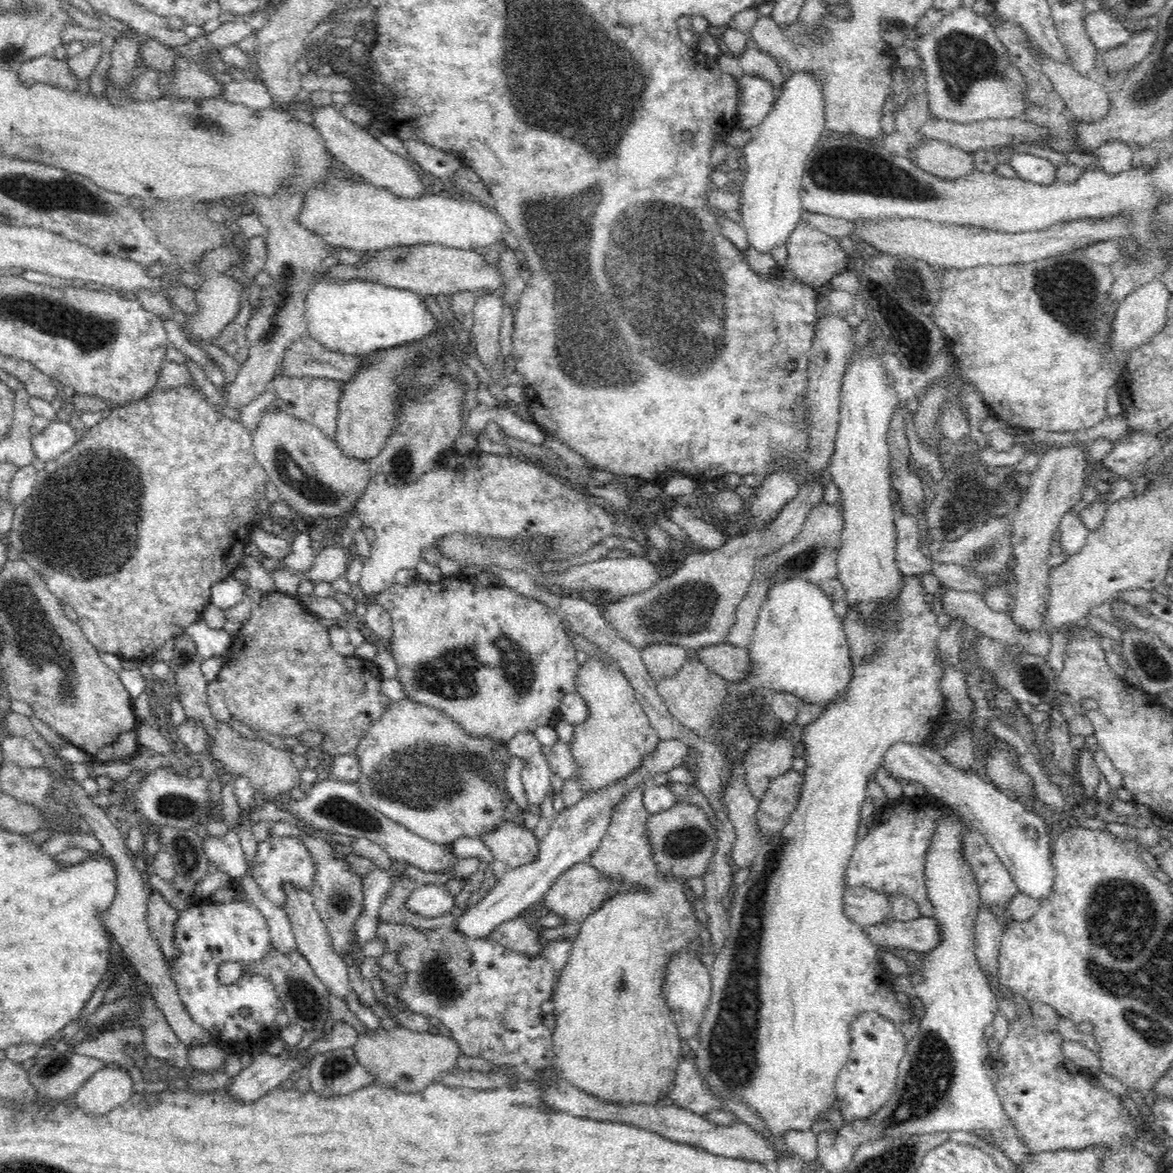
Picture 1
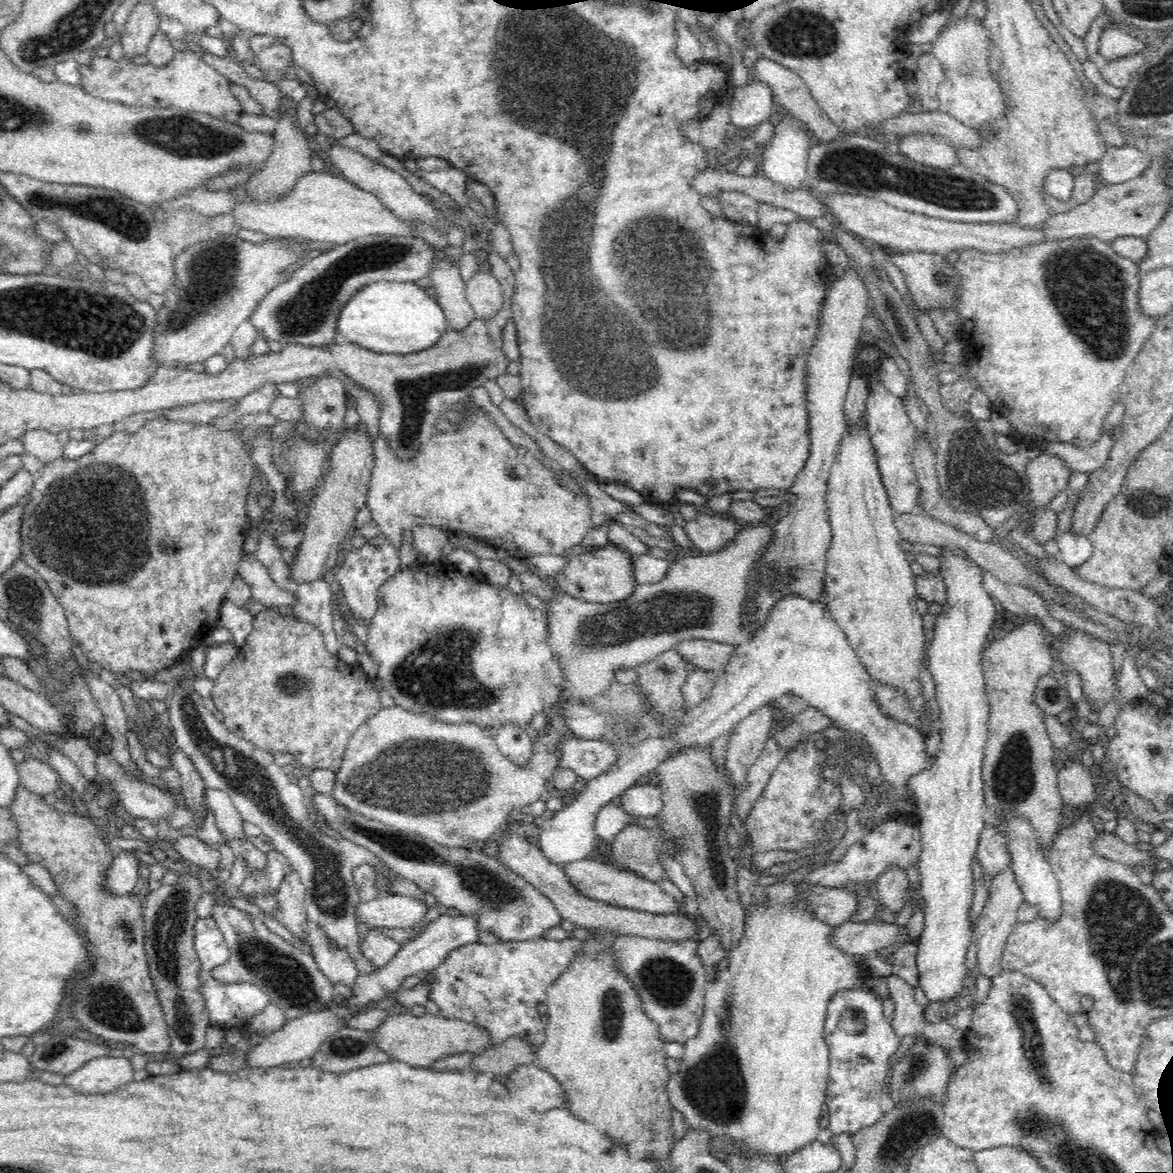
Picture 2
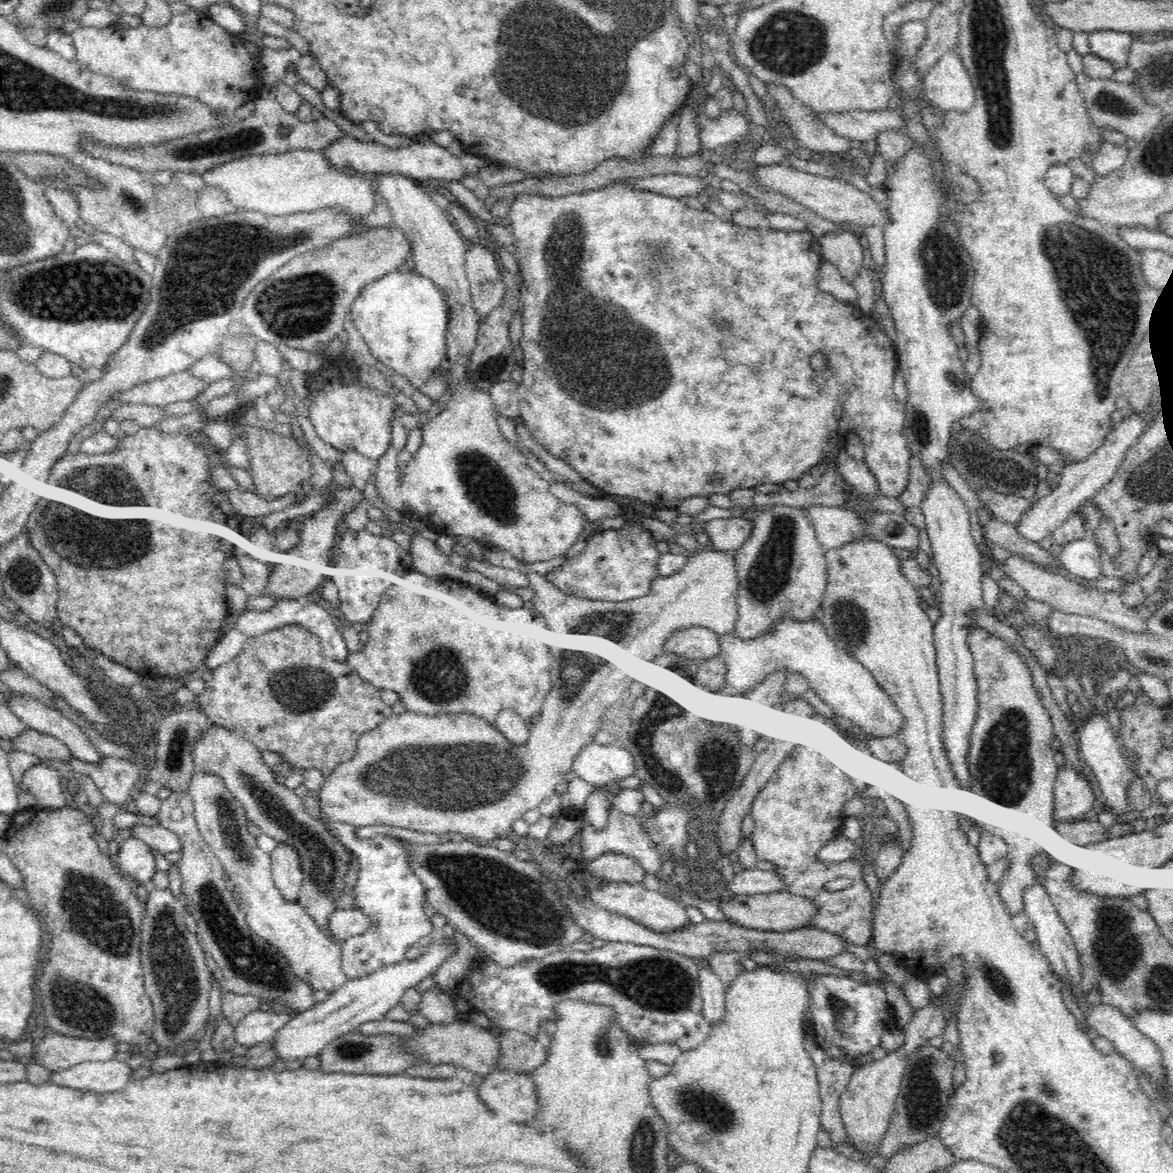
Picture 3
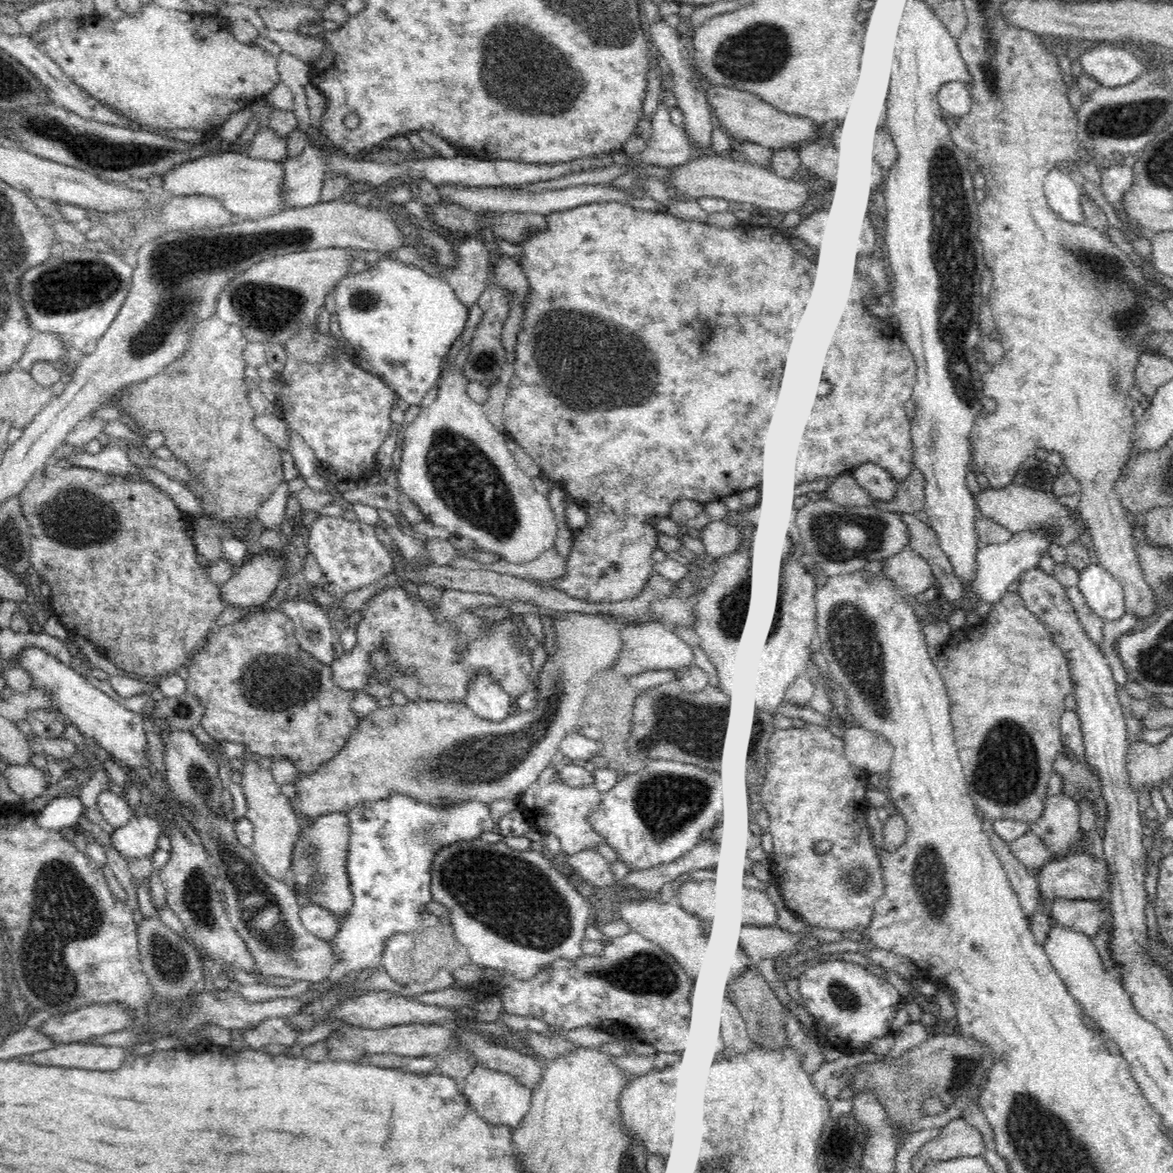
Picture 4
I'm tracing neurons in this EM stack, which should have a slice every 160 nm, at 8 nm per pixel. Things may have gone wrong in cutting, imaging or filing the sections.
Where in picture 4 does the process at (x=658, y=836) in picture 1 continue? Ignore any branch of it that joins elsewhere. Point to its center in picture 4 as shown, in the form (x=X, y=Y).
(x=597, y=871)

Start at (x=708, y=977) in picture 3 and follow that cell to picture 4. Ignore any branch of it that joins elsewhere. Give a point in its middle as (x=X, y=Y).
(x=734, y=1027)

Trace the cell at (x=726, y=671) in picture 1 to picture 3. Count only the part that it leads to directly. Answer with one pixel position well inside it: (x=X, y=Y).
(x=696, y=644)

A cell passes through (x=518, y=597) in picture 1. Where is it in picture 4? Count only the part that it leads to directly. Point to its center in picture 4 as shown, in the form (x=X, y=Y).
(x=446, y=655)

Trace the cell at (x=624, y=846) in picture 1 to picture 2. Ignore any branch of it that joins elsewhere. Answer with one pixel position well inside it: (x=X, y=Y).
(x=605, y=1051)

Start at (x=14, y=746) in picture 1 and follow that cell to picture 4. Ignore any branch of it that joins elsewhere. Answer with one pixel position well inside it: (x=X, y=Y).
(x=26, y=781)

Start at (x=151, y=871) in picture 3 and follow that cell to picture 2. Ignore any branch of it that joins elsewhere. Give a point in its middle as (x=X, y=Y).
(x=120, y=879)

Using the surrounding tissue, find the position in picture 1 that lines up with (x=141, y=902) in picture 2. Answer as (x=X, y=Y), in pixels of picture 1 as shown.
(x=141, y=894)

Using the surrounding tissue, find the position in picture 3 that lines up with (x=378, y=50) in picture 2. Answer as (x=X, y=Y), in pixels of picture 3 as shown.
(x=383, y=26)

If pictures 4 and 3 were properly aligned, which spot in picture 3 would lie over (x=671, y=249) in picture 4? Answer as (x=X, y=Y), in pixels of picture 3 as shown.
(x=693, y=244)

